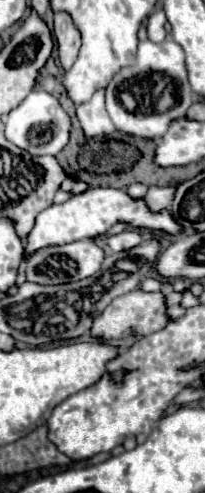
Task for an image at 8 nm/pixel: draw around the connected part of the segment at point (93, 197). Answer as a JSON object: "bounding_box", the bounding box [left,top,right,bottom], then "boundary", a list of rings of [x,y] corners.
{"bounding_box":[27,187,183,255],"boundary":[[[89,187],[83,193],[71,195],[69,201],[51,205],[43,209],[37,219],[35,227],[27,237],[27,255],[33,251],[47,247],[47,245],[65,245],[71,241],[79,239],[89,239],[95,235],[105,233],[109,227],[113,227],[117,221],[127,223],[129,227],[139,227],[139,229],[151,229],[151,231],[163,231],[169,235],[181,235],[183,227],[175,221],[169,209],[161,211],[151,211],[145,203],[145,199],[133,199],[129,197],[123,189],[113,189],[113,187]]]}

